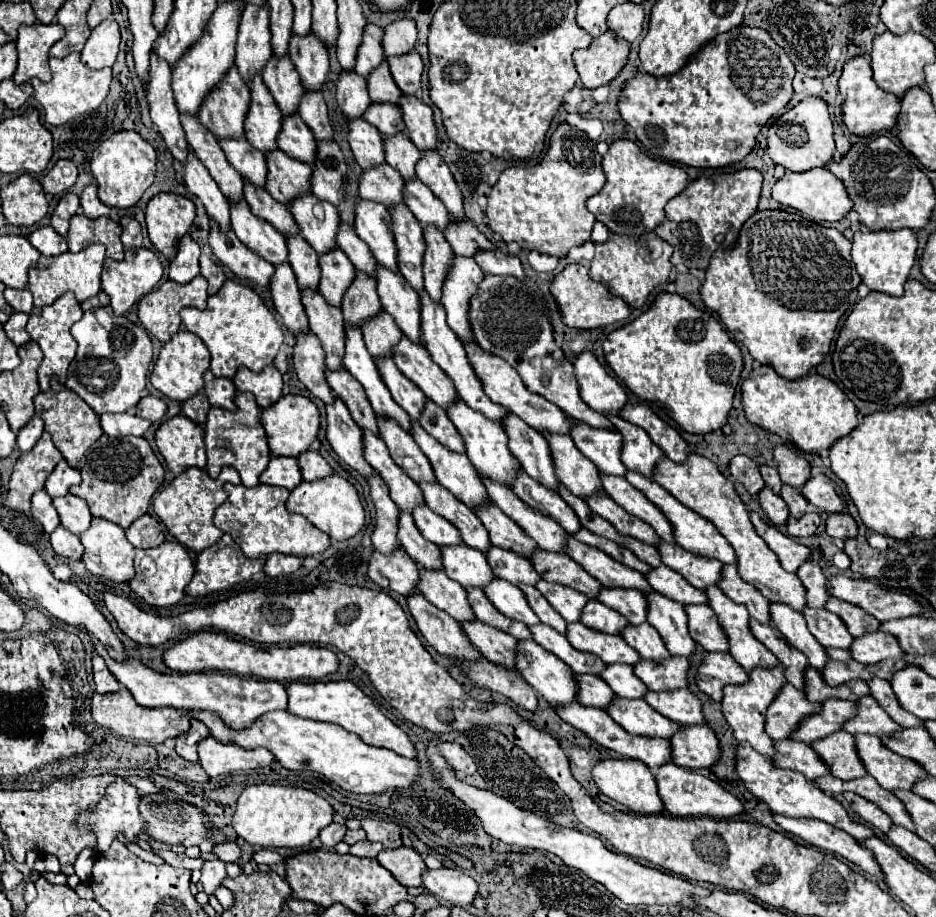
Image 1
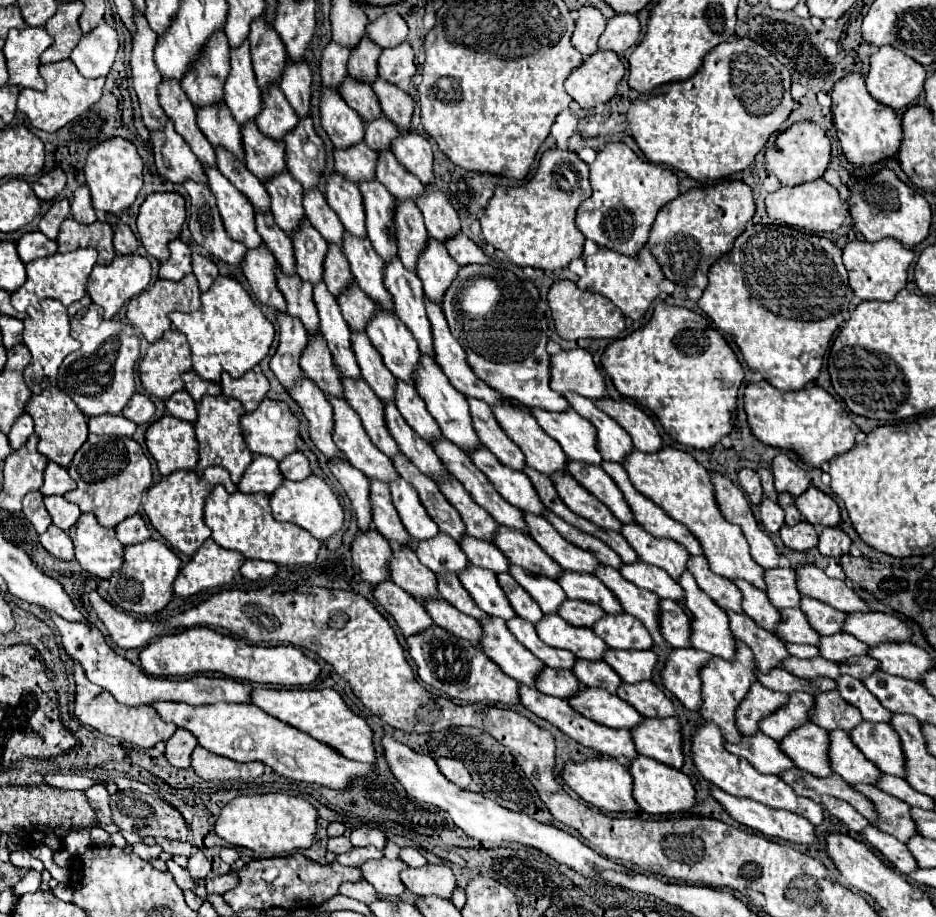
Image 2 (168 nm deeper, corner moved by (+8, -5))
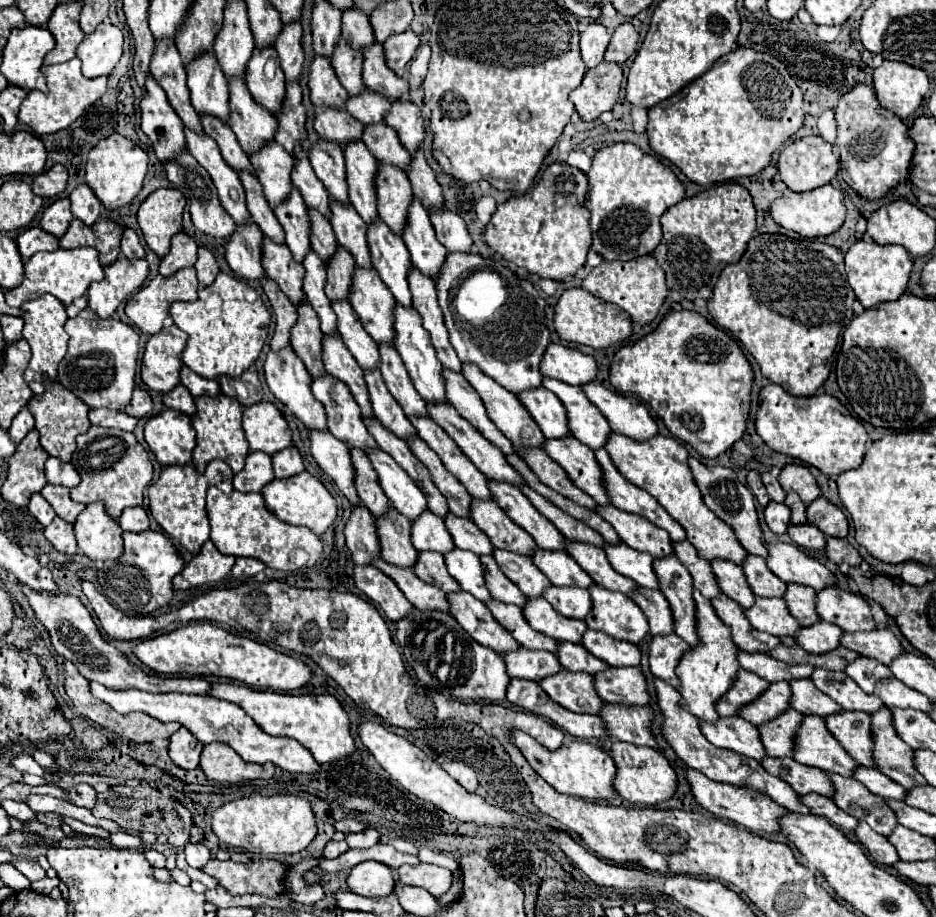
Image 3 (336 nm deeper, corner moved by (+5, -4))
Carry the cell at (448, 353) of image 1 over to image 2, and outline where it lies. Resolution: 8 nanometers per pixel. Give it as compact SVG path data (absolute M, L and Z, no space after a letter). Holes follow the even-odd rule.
M399 258L385 262L383 282L395 302L395 314L405 322L423 354L433 356L433 336L423 304L423 286L413 270L407 270Z

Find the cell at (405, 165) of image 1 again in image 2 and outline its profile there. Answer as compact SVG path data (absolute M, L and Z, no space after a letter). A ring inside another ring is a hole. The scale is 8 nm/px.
M381 116L381 118L365 124L365 144L373 150L389 148L393 138L397 138L397 136L399 136L399 130L387 116Z

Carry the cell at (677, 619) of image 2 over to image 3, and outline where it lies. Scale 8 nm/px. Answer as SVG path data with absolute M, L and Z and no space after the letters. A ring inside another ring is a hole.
M640 589L634 595L634 603L646 613L650 623L650 635L670 635L674 633L674 617L666 597L660 591Z

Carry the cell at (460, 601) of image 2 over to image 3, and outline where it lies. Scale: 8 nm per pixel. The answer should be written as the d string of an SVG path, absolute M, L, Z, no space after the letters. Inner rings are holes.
M420 553L418 561L414 565L414 573L422 581L442 589L444 593L456 593L456 589L460 591L458 581L454 581L454 577L450 577L444 557L438 553Z

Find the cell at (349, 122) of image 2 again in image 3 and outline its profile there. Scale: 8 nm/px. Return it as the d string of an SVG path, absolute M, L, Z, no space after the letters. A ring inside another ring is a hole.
M316 55L316 59L310 65L310 99L316 107L334 107L344 109L348 101L346 89L342 89L328 57Z

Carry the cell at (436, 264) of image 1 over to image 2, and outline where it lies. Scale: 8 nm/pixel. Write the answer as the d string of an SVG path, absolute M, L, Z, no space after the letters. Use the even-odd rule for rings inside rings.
M395 202L395 240L401 262L407 270L415 270L415 262L427 244L423 216L415 202Z

